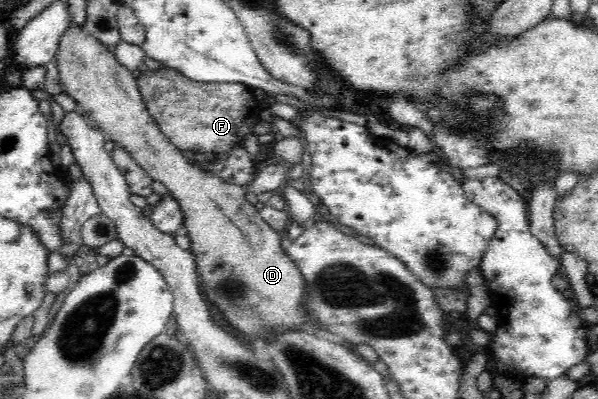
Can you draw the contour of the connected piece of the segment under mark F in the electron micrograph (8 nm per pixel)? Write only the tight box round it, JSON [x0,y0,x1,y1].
[137,67,262,165]

